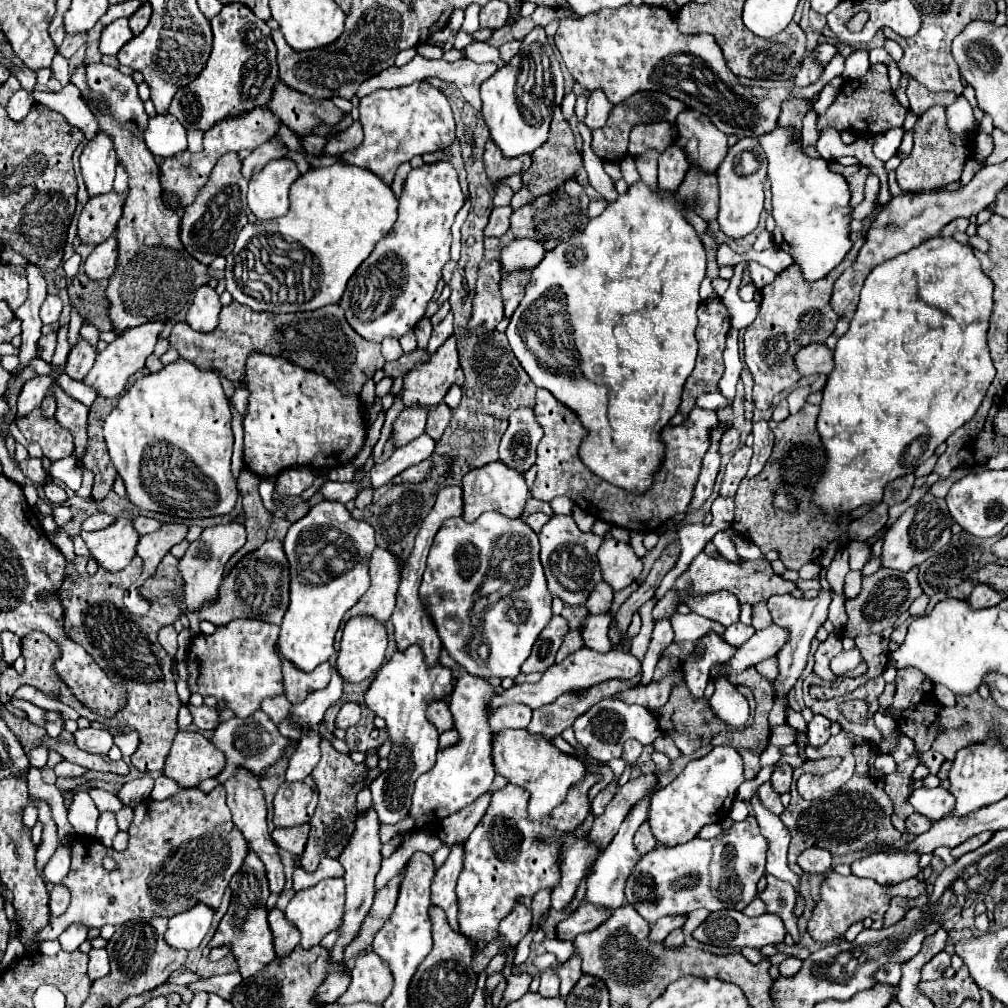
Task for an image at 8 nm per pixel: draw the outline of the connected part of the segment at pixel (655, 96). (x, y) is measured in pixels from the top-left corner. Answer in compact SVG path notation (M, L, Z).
M635 93L631 99L627 99L627 101L619 103L619 105L615 105L615 107L611 109L613 119L611 119L611 115L609 115L609 119L607 119L609 125L605 125L605 127L593 131L591 149L593 149L593 153L595 153L597 157L601 157L601 159L605 159L605 161L617 161L619 157L627 155L627 153L625 153L625 151L627 151L627 139L629 139L629 131L633 129L633 125L641 123L641 119L653 119L653 117L655 117L653 113L669 113L669 121L675 123L677 115L679 115L681 111L685 111L685 109L687 109L685 103L681 103L681 101L677 101L677 99L671 99L669 95L663 95L663 93Z

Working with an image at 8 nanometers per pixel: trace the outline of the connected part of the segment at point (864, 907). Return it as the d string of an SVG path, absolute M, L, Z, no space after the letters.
M827 873L821 891L819 891L819 903L813 909L813 915L807 923L807 933L811 935L813 941L817 943L829 943L833 939L839 939L853 923L869 919L883 919L885 911L889 909L889 901L893 897L909 897L915 899L923 891L927 891L927 885L917 879L907 879L895 885L879 885L871 879L859 879L855 875L843 876L839 873Z

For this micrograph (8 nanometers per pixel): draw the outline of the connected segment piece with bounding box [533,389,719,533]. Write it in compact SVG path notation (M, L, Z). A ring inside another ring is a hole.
M537 389L535 419L543 427L545 435L537 445L537 477L533 485L533 497L541 501L551 501L557 495L565 495L585 511L591 511L591 515L595 515L597 519L639 533L651 533L657 527L661 527L665 521L669 521L675 513L687 511L701 471L703 455L709 449L709 433L713 427L719 425L715 411L705 411L697 407L689 413L685 423L677 427L667 425L661 433L665 441L665 461L659 473L655 475L653 487L647 491L647 495L631 495L599 479L581 463L577 451L585 435L585 429L579 423L579 419L573 415L573 411L561 405L545 389Z

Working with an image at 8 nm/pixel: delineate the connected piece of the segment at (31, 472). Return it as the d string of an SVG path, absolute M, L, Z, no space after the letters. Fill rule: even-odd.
M27 459L27 463L25 463L25 473L27 473L27 477L37 485L37 489L41 489L43 487L43 481L45 481L45 469L43 469L43 465L41 465L41 459Z

